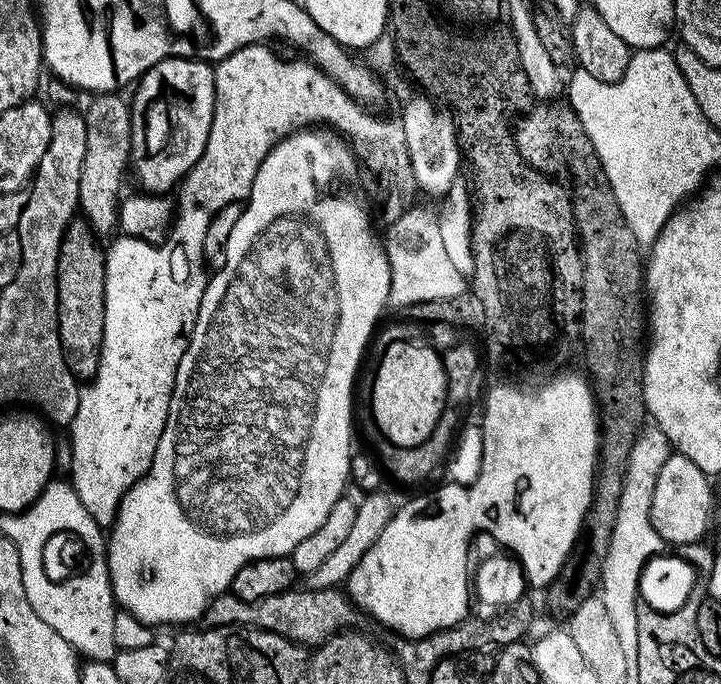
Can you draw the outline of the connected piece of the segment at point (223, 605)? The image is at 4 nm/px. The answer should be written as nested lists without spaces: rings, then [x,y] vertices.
[[[339,587],[312,589],[291,588],[255,602],[246,602],[231,592],[220,593],[208,604],[202,622],[205,627],[245,626],[286,637],[304,648],[316,648],[341,630],[351,629],[362,619],[362,613]]]

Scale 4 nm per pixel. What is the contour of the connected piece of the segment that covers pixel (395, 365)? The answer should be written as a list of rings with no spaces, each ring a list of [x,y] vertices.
[[[396,340],[380,356],[380,365],[372,376],[371,423],[378,426],[385,440],[403,448],[418,446],[430,438],[438,418],[449,403],[448,375],[444,369],[444,358],[428,344],[411,344],[408,340]]]

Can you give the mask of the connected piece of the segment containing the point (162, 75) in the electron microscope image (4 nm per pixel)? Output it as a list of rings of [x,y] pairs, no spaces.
[[[171,56],[169,60],[159,60],[150,70],[146,70],[134,91],[136,97],[130,100],[130,168],[133,173],[136,171],[145,193],[164,194],[179,185],[194,162],[202,158],[202,150],[206,150],[216,105],[216,74],[211,63]]]

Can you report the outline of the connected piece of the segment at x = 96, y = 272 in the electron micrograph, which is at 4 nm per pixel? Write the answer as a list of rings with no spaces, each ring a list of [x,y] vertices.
[[[73,218],[58,250],[58,334],[66,366],[80,382],[91,381],[96,375],[106,326],[106,252],[99,243],[87,220]]]

